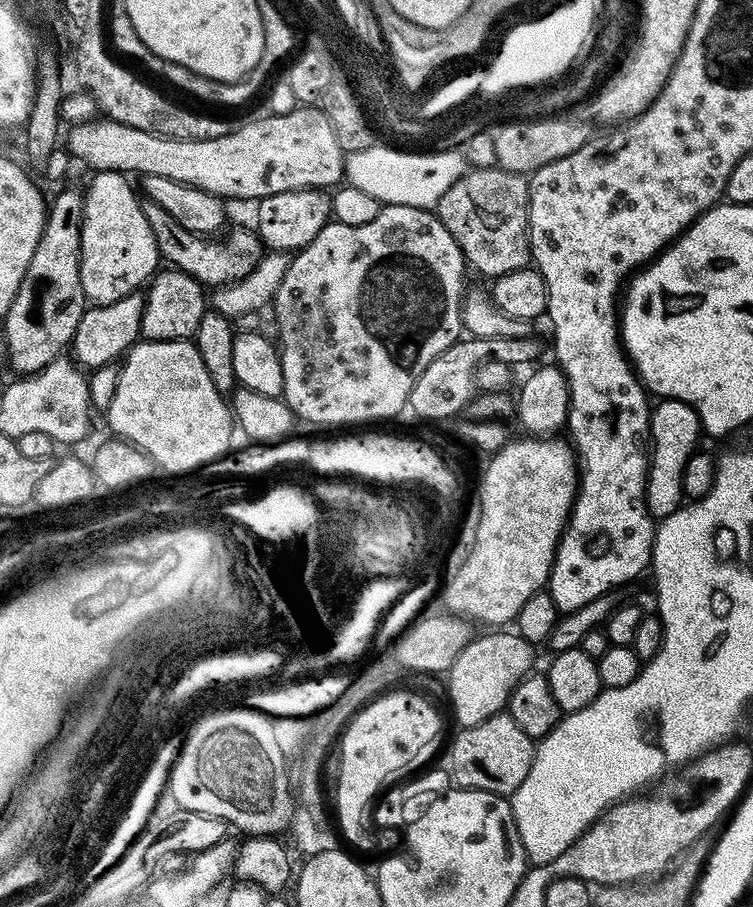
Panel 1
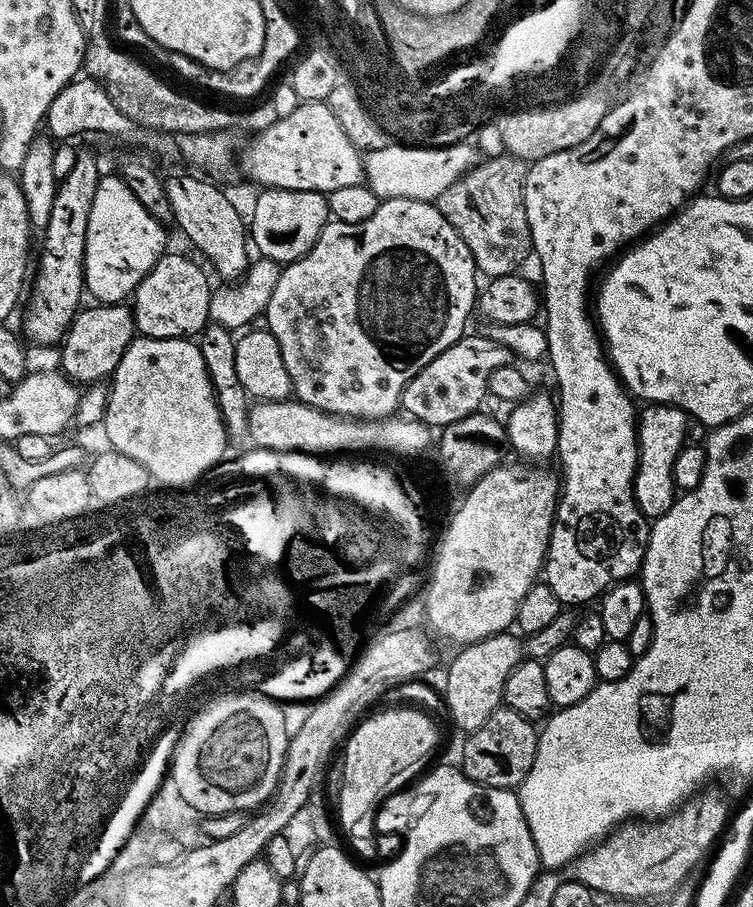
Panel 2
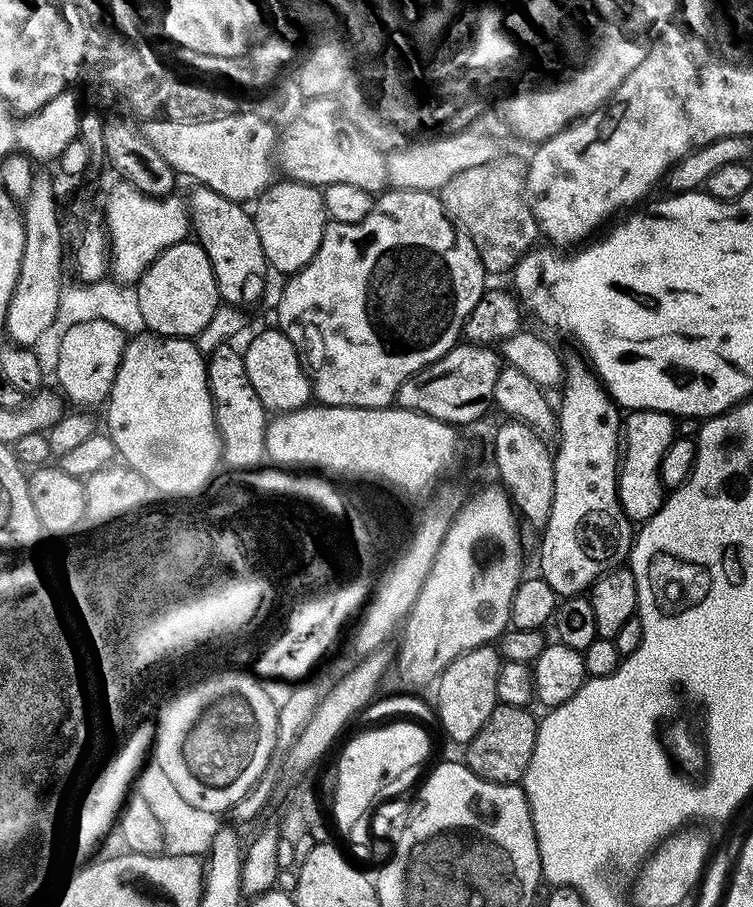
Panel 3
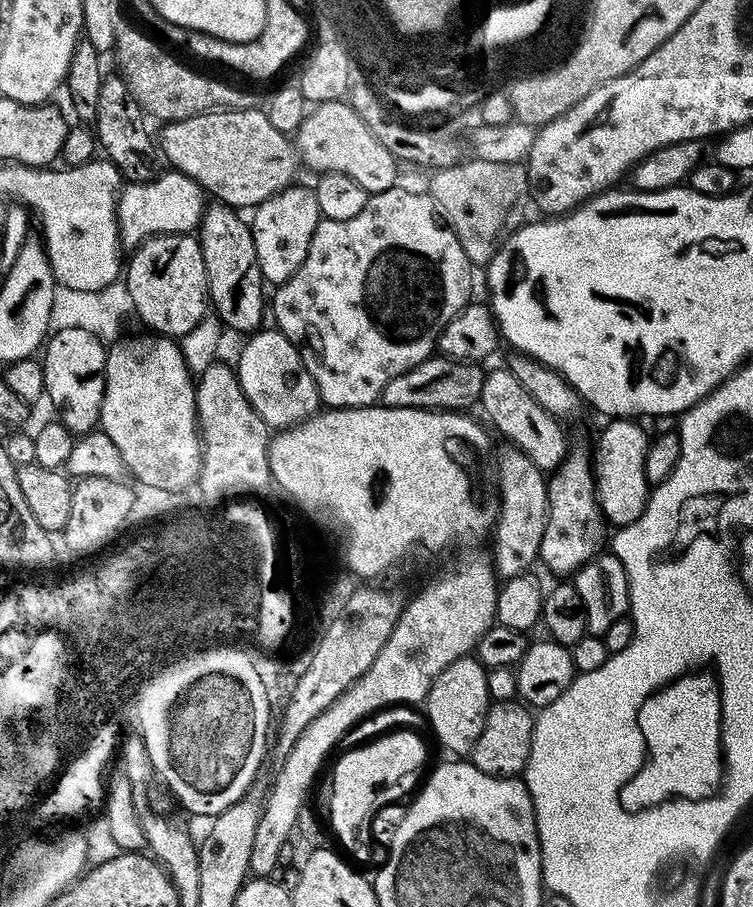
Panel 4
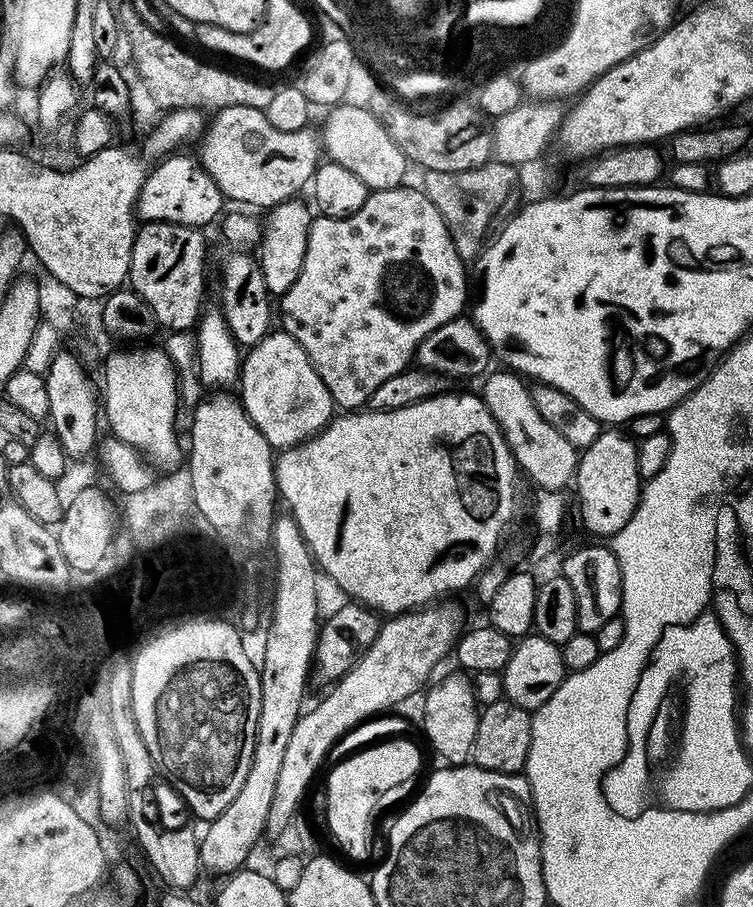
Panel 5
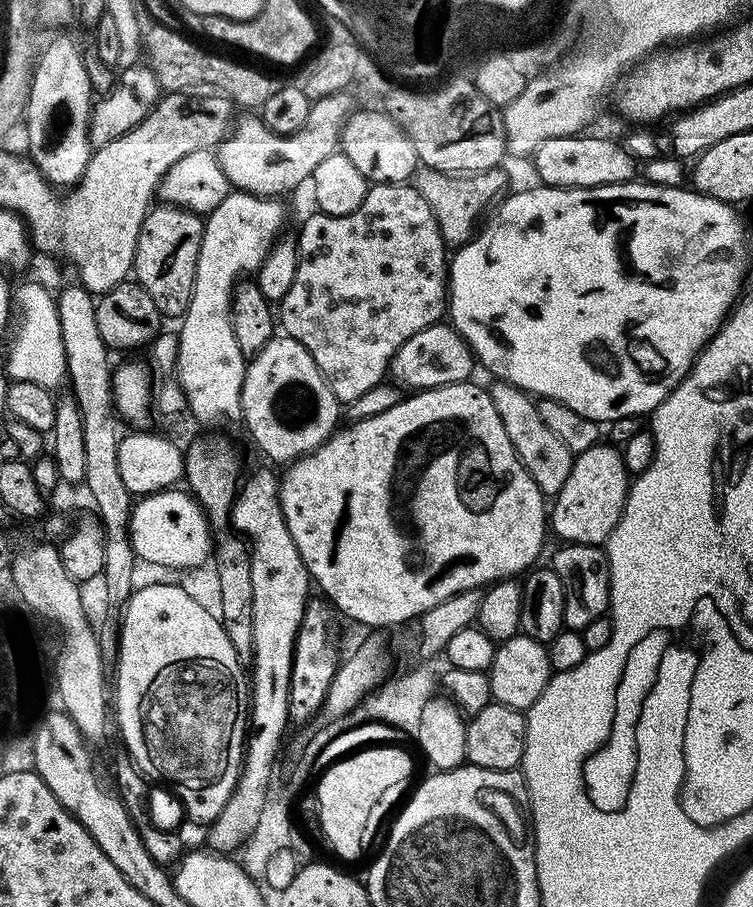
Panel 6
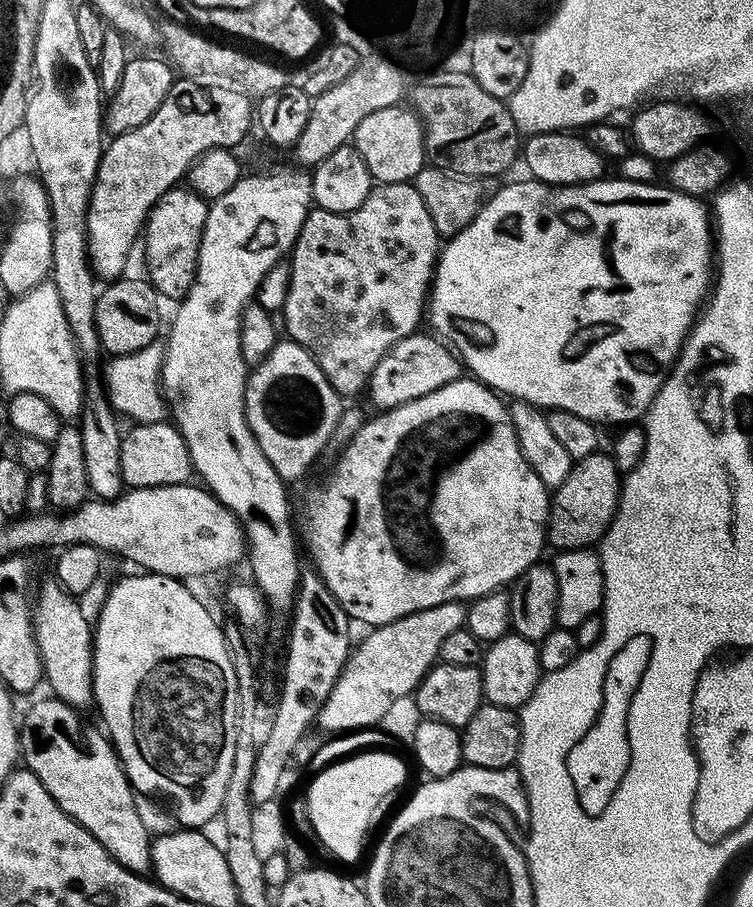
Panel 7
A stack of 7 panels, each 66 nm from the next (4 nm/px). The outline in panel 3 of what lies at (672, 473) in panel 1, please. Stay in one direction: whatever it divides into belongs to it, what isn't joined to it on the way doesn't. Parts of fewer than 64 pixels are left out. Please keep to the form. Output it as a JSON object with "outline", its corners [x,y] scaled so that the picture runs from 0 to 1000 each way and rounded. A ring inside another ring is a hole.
{"outline":[[[847,450],[835,453],[826,463],[826,502],[818,523],[818,539],[823,550],[823,561],[835,573],[854,576],[876,561],[884,546],[876,533],[876,510],[879,501],[894,485],[899,484],[899,464],[886,454]]]}

